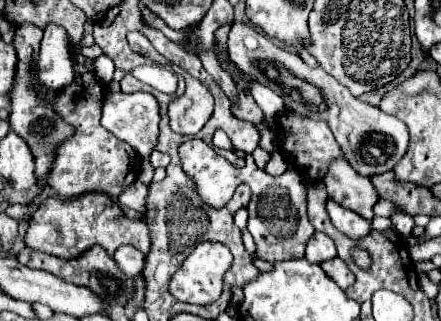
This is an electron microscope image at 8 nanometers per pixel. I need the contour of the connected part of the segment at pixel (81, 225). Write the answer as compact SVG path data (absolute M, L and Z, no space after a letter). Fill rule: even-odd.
M86 192L72 200L60 200L52 196L44 198L28 224L26 244L34 250L48 252L58 258L74 258L94 244L100 244L108 254L114 254L114 250L122 244L132 244L134 248L148 256L150 232L146 224L126 216L124 210L108 194Z

